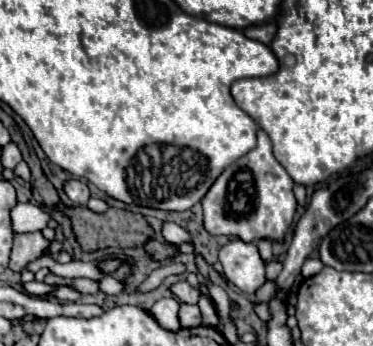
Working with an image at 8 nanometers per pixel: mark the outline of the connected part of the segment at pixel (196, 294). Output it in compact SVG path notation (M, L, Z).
M177 281L169 289L181 303L197 303L201 297L201 291L197 287L191 287L187 281Z

